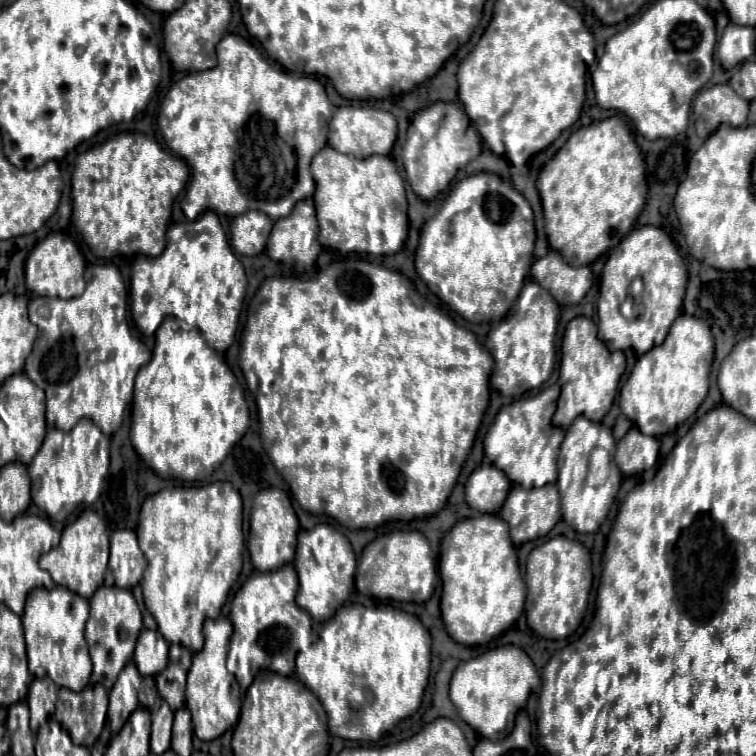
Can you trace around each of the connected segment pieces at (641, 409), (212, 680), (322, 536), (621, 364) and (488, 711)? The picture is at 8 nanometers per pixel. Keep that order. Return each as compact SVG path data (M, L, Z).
M688 314L678 316L666 340L640 356L632 368L620 390L622 414L648 436L658 438L674 432L676 426L690 418L706 398L712 360L714 338L710 334L710 326L700 318L690 318Z
M228 618L204 622L204 648L194 654L186 680L186 708L190 710L194 734L200 740L214 740L238 722L242 693L234 676L226 670L226 654L230 648L232 624Z
M318 524L312 530L300 530L294 566L300 578L296 604L304 608L316 622L332 618L354 588L357 559L350 540L328 524Z
M578 316L572 322L568 322L562 336L562 346L560 346L562 360L560 360L560 378L558 378L560 396L556 400L556 412L552 416L552 424L564 430L578 416L590 418L592 422L600 422L612 408L620 378L626 370L624 354L620 350L610 352L606 344L596 336L596 332L598 328L594 320L586 316Z
M501 646L462 662L450 680L450 700L458 716L470 724L480 736L498 742L514 728L516 712L526 706L530 692L541 686L540 674L528 654L518 646Z

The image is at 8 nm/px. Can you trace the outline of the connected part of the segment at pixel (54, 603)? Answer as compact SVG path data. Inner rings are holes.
M56 586L52 590L38 588L30 592L26 600L26 610L22 614L24 634L26 634L26 652L28 668L34 678L44 678L46 674L54 680L56 686L64 686L80 692L92 674L92 662L86 650L84 624L88 618L88 600Z

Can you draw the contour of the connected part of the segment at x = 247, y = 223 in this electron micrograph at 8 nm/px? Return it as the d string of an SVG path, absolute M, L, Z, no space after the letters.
M248 210L236 216L230 226L230 238L234 250L244 256L260 254L266 248L266 238L270 236L272 226L274 222L258 210Z

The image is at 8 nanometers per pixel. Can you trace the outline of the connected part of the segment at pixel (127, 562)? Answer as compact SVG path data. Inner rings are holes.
M115 530L111 535L104 585L132 588L142 580L148 564L138 545L137 534L133 530Z

